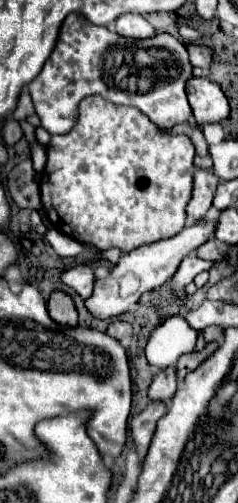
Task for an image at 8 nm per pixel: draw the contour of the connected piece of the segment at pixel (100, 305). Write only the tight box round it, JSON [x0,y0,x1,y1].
[85,219,217,319]

